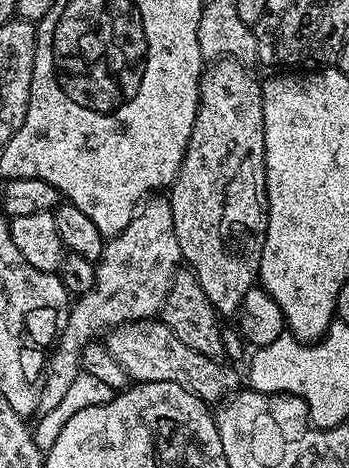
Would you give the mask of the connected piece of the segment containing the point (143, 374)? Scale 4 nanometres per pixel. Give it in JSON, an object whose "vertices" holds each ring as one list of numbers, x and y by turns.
{"vertices":[[161,319,137,320,109,329,104,343,112,358,130,375,131,381,147,384,171,380,210,406,225,401,239,391,238,372,232,365,221,364,223,361,213,356,196,354,196,350,192,350,192,346,184,346,184,342,180,342,180,338,176,338,176,334,172,334]]}

